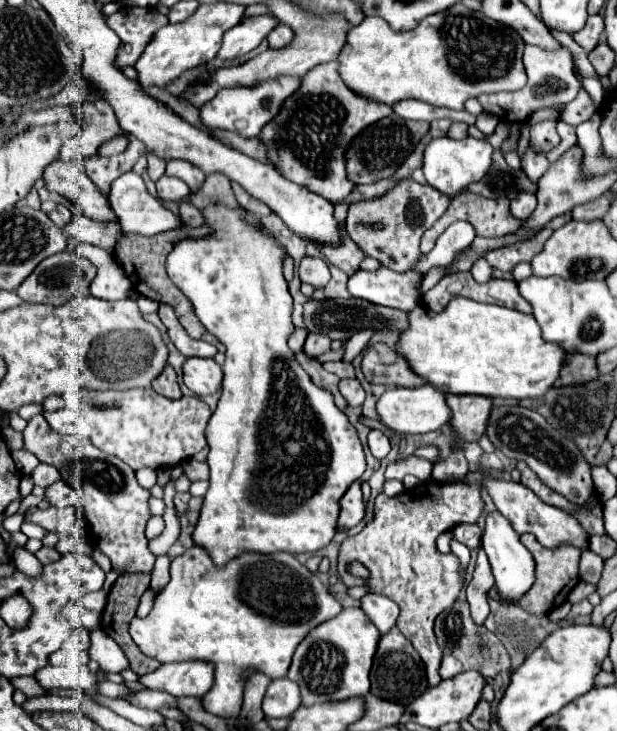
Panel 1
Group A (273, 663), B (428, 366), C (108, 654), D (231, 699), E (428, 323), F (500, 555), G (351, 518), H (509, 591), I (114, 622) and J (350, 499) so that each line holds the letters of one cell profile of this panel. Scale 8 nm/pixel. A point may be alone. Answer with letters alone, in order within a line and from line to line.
A D
B E
C
F H
G J
I

